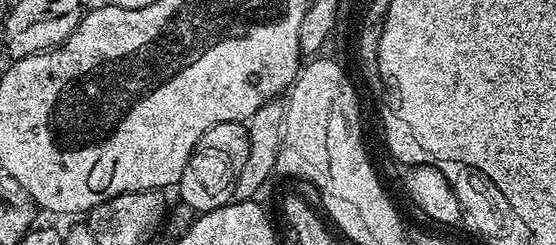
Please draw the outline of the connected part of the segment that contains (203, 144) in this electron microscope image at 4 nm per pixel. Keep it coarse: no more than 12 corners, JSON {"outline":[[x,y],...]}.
{"outline":[[222,122],[198,138],[182,170],[185,206],[233,203],[248,129]]}

